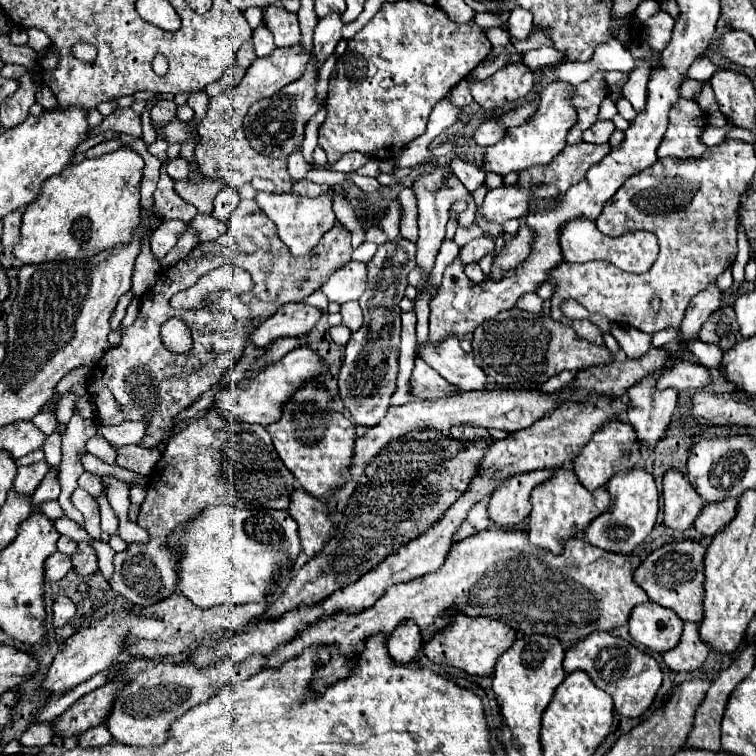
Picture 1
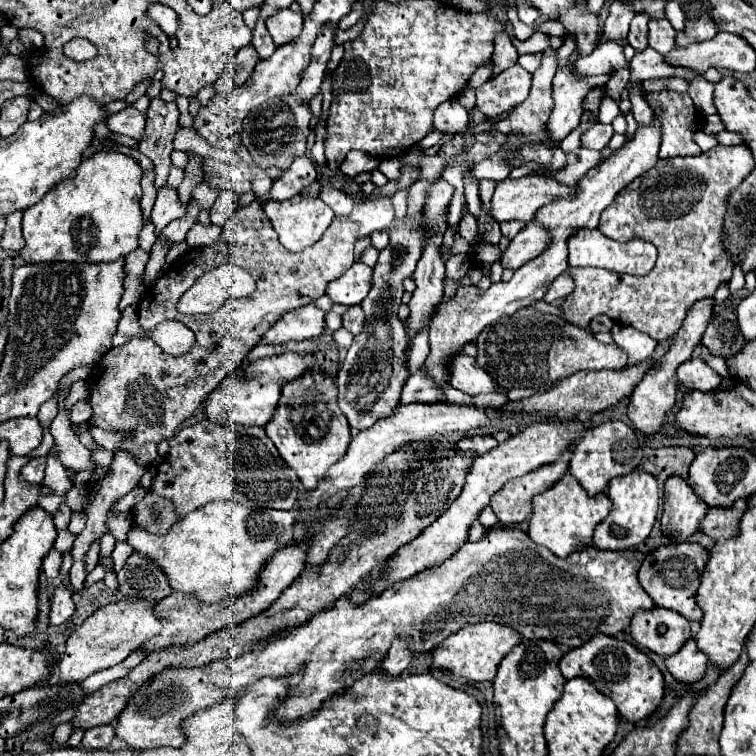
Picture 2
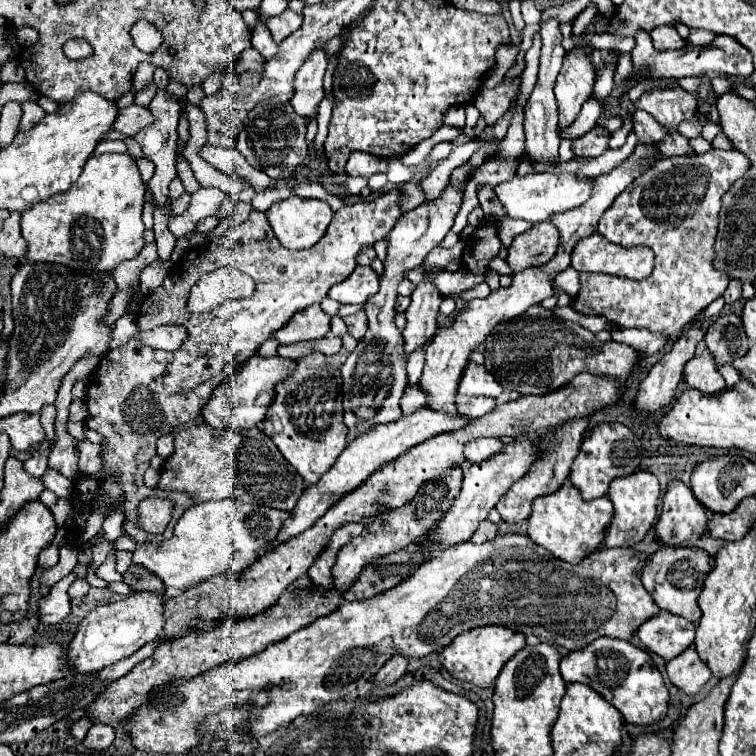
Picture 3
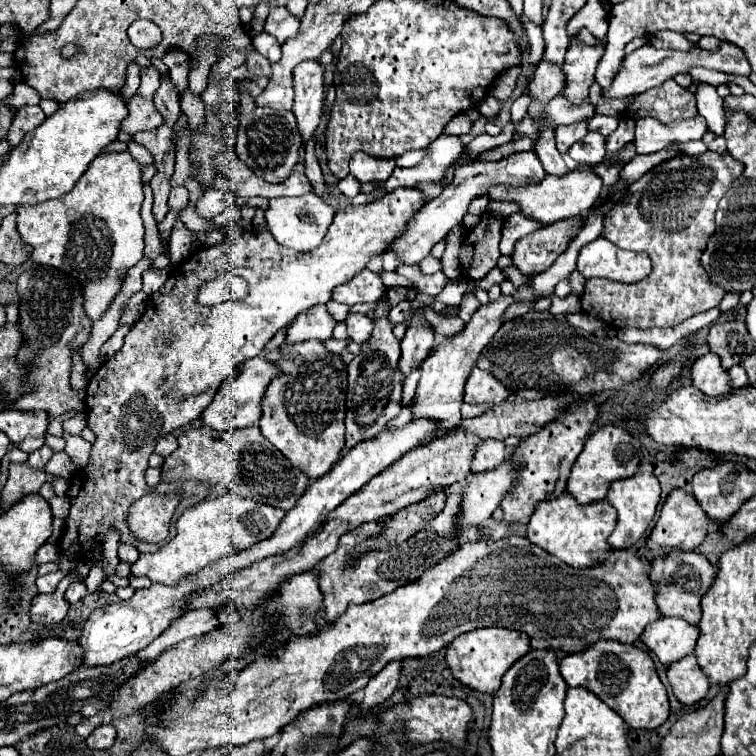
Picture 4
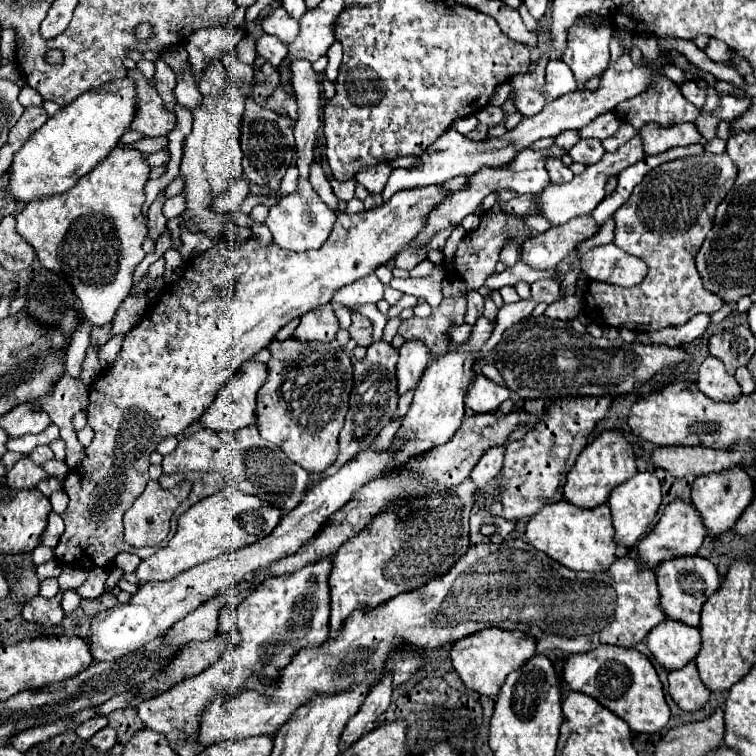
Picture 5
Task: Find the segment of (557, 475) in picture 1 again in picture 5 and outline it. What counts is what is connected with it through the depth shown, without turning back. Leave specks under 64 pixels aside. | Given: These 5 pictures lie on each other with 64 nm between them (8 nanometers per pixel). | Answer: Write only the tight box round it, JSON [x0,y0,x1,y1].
[526,500,616,572]

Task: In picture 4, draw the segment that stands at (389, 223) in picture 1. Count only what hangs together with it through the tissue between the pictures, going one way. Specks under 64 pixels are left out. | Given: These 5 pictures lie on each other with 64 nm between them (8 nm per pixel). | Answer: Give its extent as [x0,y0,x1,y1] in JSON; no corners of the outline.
[416,182,448,200]

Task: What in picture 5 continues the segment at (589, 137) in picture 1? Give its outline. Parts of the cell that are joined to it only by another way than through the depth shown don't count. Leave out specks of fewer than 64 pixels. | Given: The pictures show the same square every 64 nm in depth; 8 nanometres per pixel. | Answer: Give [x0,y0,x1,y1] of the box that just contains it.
[570,138,604,164]

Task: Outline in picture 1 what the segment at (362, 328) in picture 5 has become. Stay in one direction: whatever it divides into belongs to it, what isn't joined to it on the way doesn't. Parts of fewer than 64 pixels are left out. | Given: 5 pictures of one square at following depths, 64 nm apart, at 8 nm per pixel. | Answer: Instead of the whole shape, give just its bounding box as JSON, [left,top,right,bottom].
[340,302,362,332]

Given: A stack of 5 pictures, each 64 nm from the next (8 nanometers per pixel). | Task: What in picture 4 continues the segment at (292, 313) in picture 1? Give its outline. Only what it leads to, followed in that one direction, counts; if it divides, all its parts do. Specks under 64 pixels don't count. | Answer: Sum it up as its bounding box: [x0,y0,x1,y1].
[284,306,336,344]

